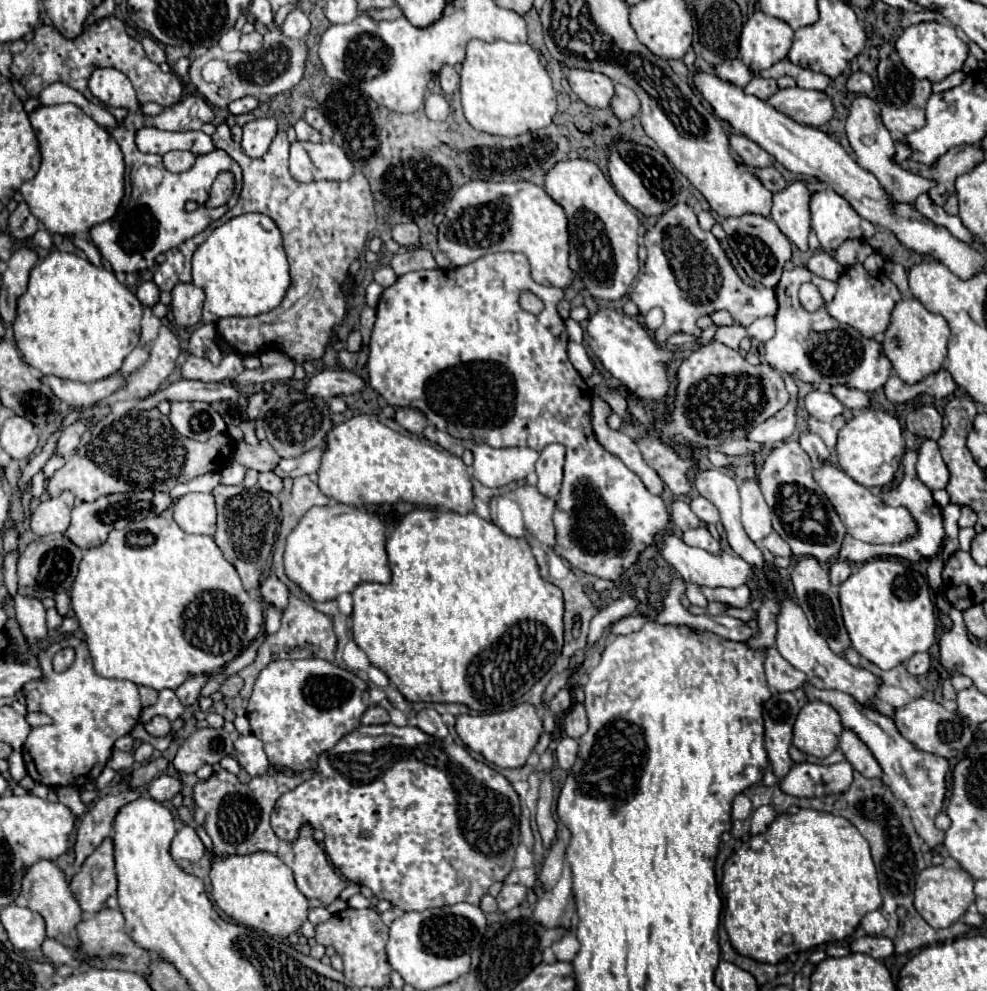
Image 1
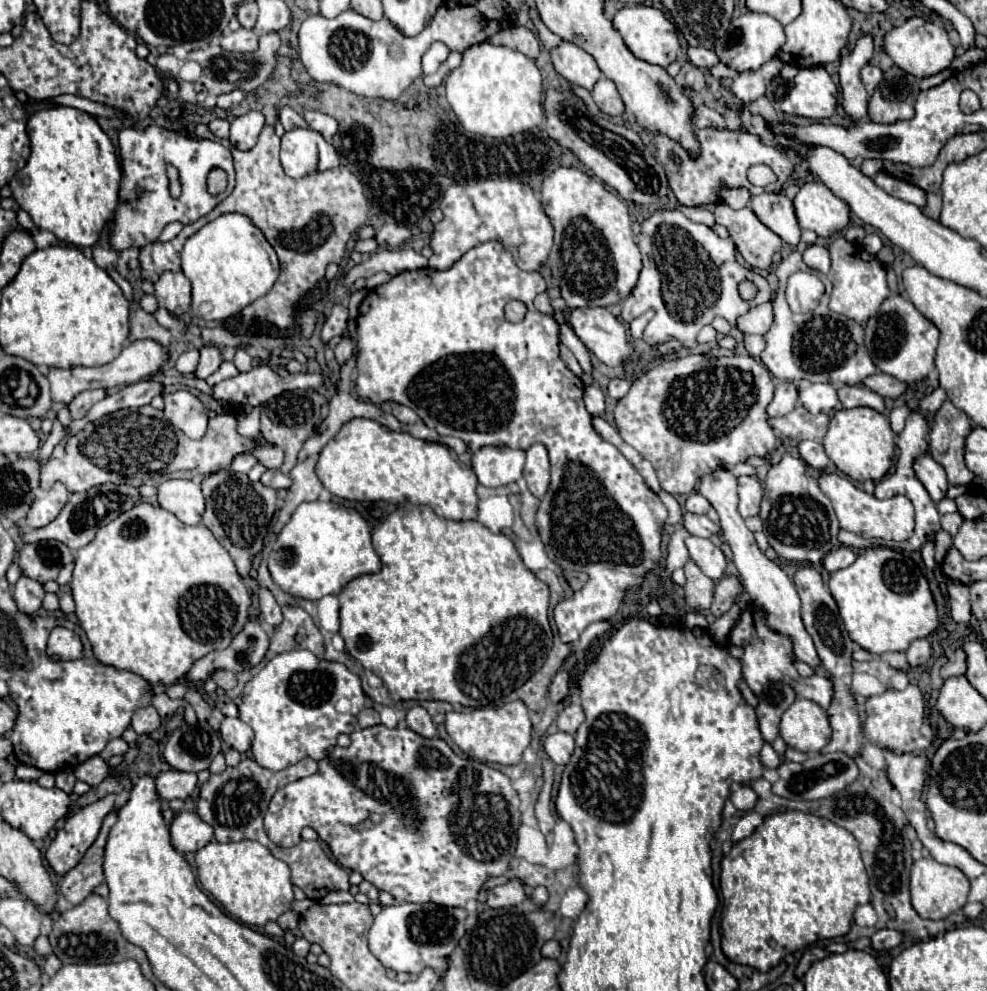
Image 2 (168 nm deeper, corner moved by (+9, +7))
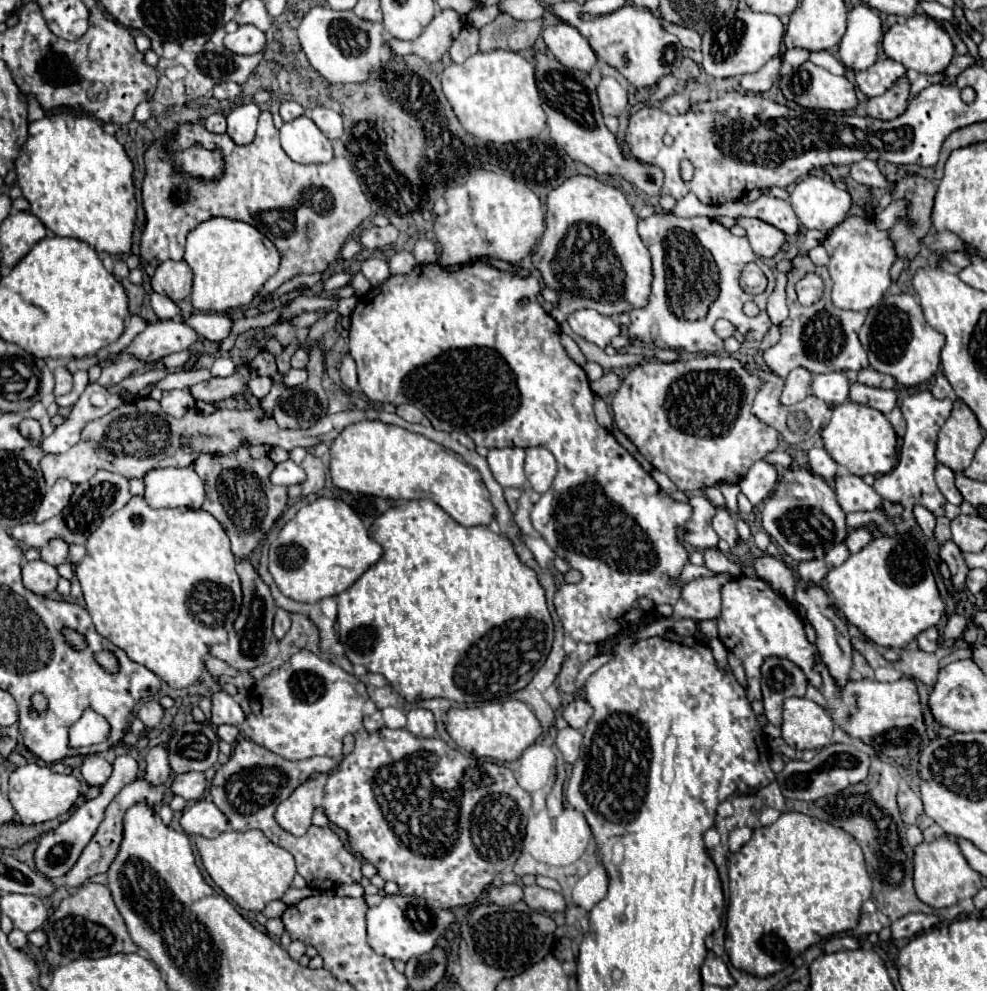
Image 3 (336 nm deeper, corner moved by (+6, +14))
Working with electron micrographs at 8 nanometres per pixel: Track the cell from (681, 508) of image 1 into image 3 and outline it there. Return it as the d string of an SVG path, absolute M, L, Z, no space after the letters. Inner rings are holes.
M725 508L717 510L717 514L713 516L711 524L713 524L713 530L717 532L717 536L721 540L725 540L729 546L735 546L735 542L739 540L737 530L735 530L735 520L733 520L733 516Z

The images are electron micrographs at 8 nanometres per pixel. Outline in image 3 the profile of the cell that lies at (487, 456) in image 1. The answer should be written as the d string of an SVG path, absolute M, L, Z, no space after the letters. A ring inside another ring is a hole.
M491 448L487 454L493 478L503 486L521 488L525 484L525 450L523 448Z

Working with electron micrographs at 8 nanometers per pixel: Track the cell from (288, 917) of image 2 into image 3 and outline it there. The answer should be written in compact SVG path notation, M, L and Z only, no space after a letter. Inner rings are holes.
M275 900L275 902L269 902L269 904L265 906L263 914L265 914L267 918L277 918L277 916L281 916L285 910L287 910L287 904L281 902L281 900Z

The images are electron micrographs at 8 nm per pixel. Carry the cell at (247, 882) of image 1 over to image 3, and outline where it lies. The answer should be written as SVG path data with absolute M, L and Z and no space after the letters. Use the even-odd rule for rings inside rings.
M227 830L211 840L197 836L195 844L211 880L243 910L261 912L271 900L279 900L293 882L295 876L293 856L281 846L275 846L269 838L265 838L261 830L247 830L247 832Z

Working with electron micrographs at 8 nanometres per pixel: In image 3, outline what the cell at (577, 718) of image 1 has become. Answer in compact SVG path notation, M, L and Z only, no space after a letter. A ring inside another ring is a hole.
M577 698L577 700L573 700L573 702L569 702L567 706L565 706L565 710L563 710L563 718L567 720L567 724L571 726L571 728L585 728L585 724L587 724L587 720L591 718L591 714L593 714L593 708L587 704L587 700L583 700L583 698Z

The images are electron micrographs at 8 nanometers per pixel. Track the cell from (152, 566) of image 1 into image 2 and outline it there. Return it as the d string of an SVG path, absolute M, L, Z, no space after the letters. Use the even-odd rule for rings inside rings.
M138 503L130 511L120 513L112 523L100 527L96 537L86 547L76 551L74 565L76 567L74 567L74 577L72 577L72 595L74 595L74 601L76 601L76 615L78 615L78 621L80 621L82 629L86 631L86 637L92 643L94 655L104 665L112 665L116 669L138 673L140 677L144 677L152 685L170 687L170 685L178 683L190 671L194 661L198 661L200 657L204 657L206 653L212 653L216 649L226 649L226 645L230 645L232 637L248 621L250 595L248 595L248 591L246 591L246 587L244 587L244 583L242 583L242 579L240 579L240 575L234 567L234 561L230 559L226 549L216 541L212 531L204 525L184 525L170 511L164 511L164 509L154 507L150 503Z

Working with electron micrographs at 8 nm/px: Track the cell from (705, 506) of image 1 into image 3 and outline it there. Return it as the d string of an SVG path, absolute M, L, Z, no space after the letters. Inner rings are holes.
M693 496L689 499L693 506L693 516L683 526L683 542L697 550L715 548L717 546L717 534L711 528L711 518L715 516L715 508L705 496Z

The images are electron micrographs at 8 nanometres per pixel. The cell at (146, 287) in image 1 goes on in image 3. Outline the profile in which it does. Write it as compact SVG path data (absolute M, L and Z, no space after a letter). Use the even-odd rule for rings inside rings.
M151 294L151 306L155 310L155 314L161 318L161 320L171 320L175 316L179 316L179 308L173 300L169 300L167 296L161 296L161 294Z

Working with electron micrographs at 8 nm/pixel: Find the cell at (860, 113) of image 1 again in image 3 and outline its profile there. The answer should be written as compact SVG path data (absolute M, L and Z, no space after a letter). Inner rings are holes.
M865 4L849 10L847 32L839 44L841 62L853 72L867 70L877 60L877 48L883 40L881 18Z

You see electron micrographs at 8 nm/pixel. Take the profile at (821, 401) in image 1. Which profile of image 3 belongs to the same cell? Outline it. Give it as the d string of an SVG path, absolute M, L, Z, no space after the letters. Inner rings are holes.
M829 372L829 374L817 374L813 376L811 390L817 398L823 402L837 402L843 404L849 396L849 380L843 372Z

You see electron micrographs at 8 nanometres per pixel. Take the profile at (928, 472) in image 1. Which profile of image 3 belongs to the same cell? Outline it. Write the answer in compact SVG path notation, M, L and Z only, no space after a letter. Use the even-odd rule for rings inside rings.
M937 464L935 478L937 478L937 486L939 486L941 494L945 496L945 500L959 506L963 502L963 498L961 498L959 490L955 488L955 472L951 468L947 468L945 464Z

